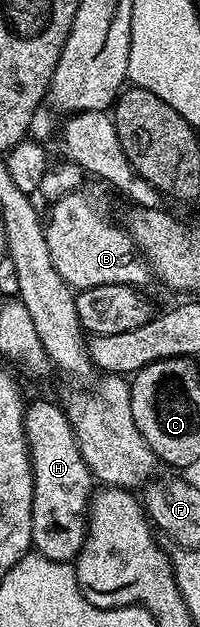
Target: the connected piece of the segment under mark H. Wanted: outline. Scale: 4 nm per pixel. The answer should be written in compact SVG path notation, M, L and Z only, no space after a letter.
M35 400L23 409L23 425L27 435L27 445L31 455L31 469L33 470L33 530L31 542L38 555L50 560L74 561L83 544L87 541L87 518L93 495L93 477L81 450L77 446L77 438L73 426L69 422L66 411L59 408L51 400Z

